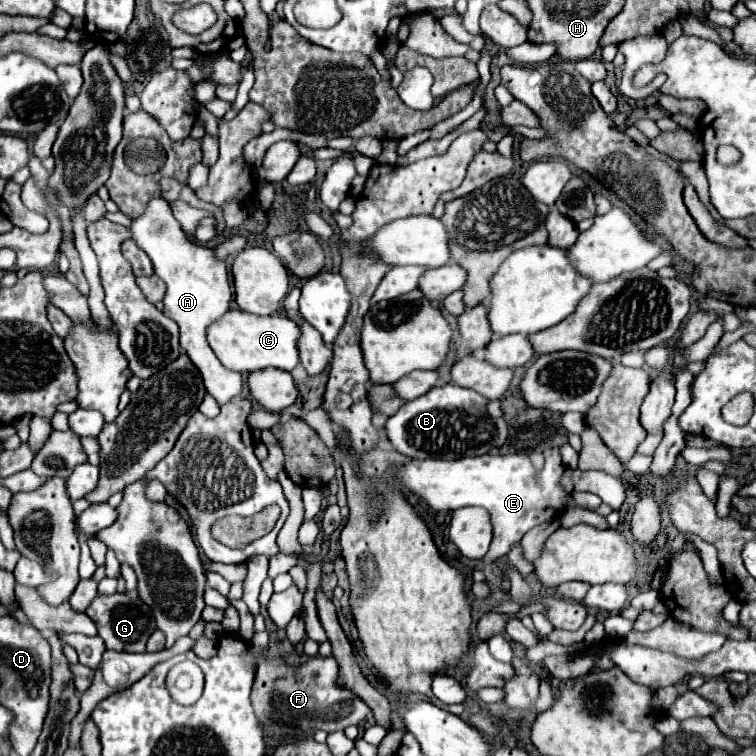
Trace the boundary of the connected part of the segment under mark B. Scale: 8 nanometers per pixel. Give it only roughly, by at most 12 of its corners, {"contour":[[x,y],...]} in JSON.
{"contour":[[453,383],[387,419],[411,459],[485,455],[507,441],[499,401]]}

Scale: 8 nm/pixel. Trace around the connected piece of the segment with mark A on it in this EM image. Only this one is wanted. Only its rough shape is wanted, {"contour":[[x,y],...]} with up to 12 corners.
{"contour":[[165,199],[127,229],[167,285],[163,313],[219,405],[243,393],[207,341],[229,311],[225,263]]}

